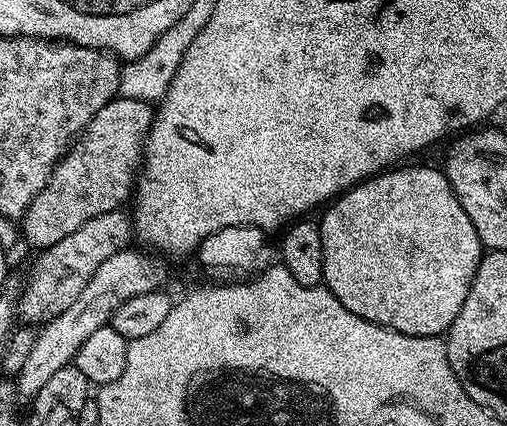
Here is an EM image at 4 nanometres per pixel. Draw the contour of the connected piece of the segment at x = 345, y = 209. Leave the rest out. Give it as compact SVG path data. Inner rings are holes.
M397 165L392 169L386 169L368 179L363 183L358 183L357 186L349 188L340 197L332 200L324 208L325 216L319 219L319 226L321 228L321 236L323 237L323 283L328 287L330 293L337 298L347 309L351 309L351 313L355 313L359 317L363 317L372 323L378 323L380 327L390 327L392 331L399 333L407 333L408 335L435 335L438 337L444 336L448 332L449 326L455 321L455 317L459 317L459 309L463 309L463 301L467 301L467 293L471 289L471 281L477 272L477 266L481 264L481 256L483 248L479 241L479 233L475 233L475 225L471 225L471 217L467 217L467 209L463 209L463 205L459 205L459 197L455 197L455 193L451 189L451 185L447 181L444 170L433 167L405 167L409 165Z

